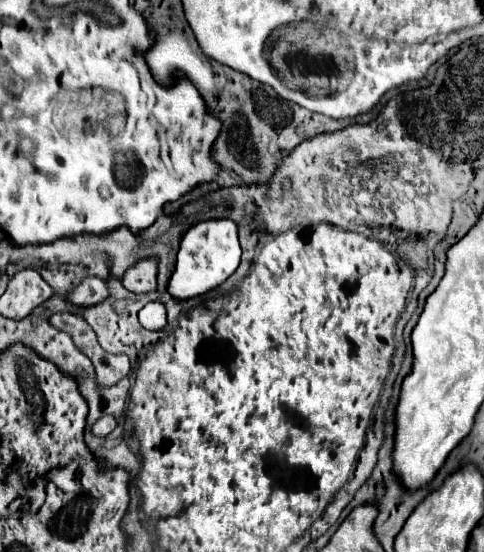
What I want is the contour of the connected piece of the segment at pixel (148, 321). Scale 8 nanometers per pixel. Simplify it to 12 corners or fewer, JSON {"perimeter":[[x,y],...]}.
{"perimeter":[[149,302],[139,312],[147,330],[165,326],[165,306]]}

